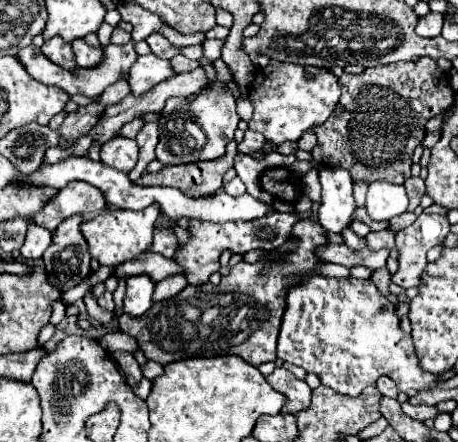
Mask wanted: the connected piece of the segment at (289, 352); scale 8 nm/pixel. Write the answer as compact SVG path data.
M313 275L289 287L277 341L277 357L315 373L325 387L349 397L361 395L381 375L391 377L399 391L423 391L437 385L439 377L421 371L411 335L399 327L395 307L379 293L371 279L331 279Z

